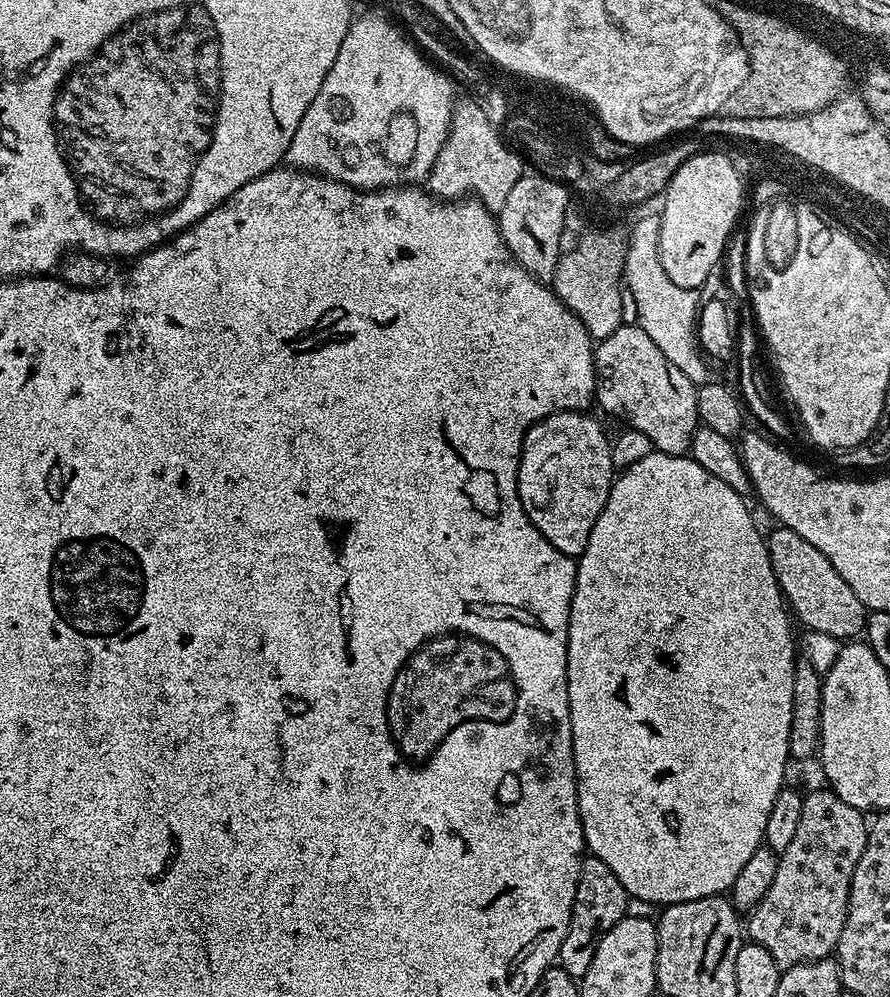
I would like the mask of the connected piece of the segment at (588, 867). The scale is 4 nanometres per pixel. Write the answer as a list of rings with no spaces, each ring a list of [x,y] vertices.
[[[588,854],[580,862],[580,881],[574,894],[574,906],[570,914],[570,926],[566,930],[566,938],[562,938],[562,946],[558,957],[558,966],[566,970],[573,978],[579,978],[590,970],[590,961],[594,959],[594,950],[598,950],[598,942],[628,910],[628,891],[614,878],[614,870],[602,862],[602,858]]]

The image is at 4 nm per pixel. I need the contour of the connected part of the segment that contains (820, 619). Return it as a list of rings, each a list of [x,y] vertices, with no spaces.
[[[776,526],[772,533],[767,533],[766,543],[776,583],[784,594],[791,615],[800,619],[804,630],[830,634],[841,642],[851,641],[863,633],[865,606],[858,602],[858,594],[846,586],[846,578],[842,578],[842,574],[830,566],[830,558],[826,558],[822,550],[810,546],[802,534],[783,526]]]

